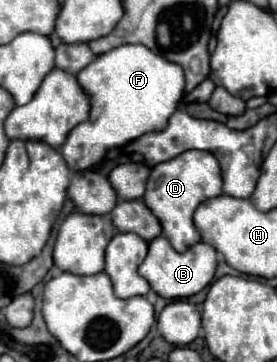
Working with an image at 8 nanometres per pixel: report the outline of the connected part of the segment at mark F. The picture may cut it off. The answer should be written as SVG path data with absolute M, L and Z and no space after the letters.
M122 45L110 53L98 55L78 75L80 87L90 97L90 119L76 125L60 153L72 171L84 171L100 163L100 157L114 147L122 147L142 133L162 131L180 103L208 101L214 91L210 79L202 81L192 93L184 91L184 71L180 65L158 57L144 45Z

